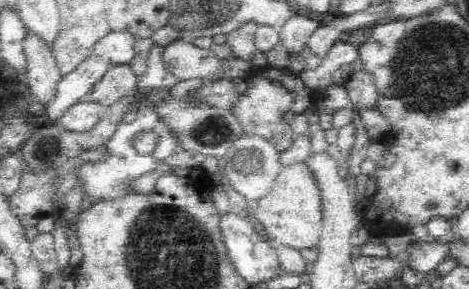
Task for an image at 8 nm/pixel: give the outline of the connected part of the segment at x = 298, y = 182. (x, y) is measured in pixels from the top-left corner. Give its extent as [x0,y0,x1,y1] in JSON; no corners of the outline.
[253,163,323,251]

